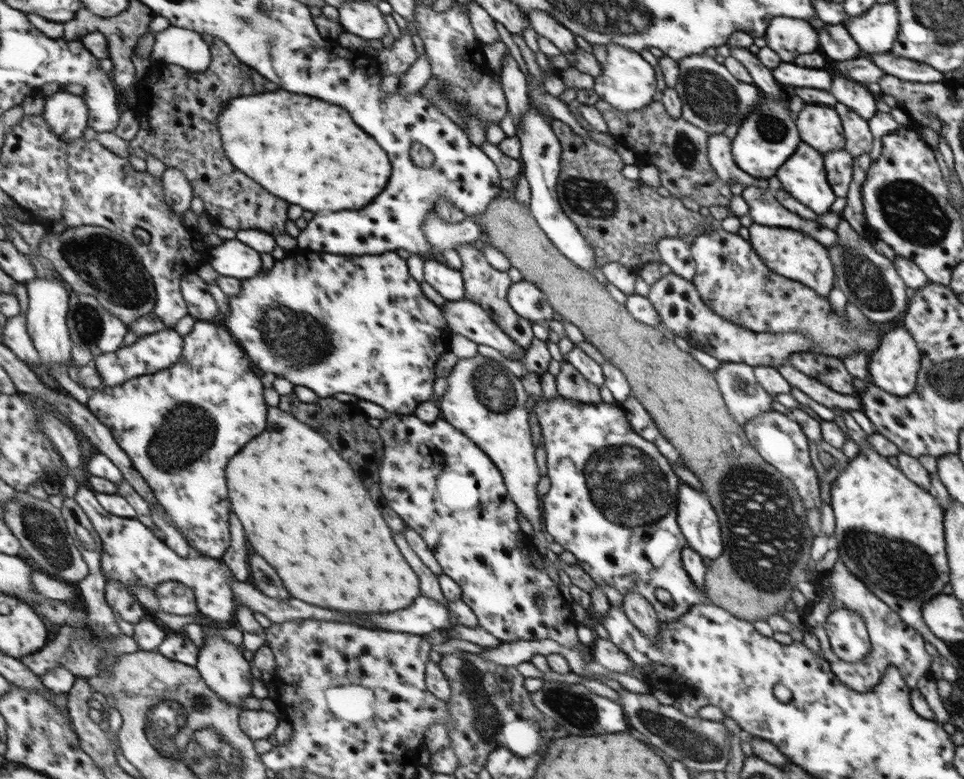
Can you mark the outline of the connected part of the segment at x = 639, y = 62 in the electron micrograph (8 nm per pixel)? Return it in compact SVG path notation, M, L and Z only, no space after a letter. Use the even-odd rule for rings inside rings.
M616 43L592 45L593 55L598 59L602 72L594 77L594 86L599 98L621 111L646 110L656 94L656 72L640 54Z

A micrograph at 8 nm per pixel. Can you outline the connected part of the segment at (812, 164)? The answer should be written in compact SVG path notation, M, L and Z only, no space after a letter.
M802 141L800 152L791 158L788 164L784 164L784 172L776 178L792 196L796 196L802 204L808 204L816 214L828 213L836 196L827 179L823 154Z

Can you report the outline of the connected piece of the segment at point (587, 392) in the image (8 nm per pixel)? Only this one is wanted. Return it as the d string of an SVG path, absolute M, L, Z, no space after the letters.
M567 360L561 363L561 371L556 375L557 391L562 398L576 403L599 404L599 387L592 384L581 372L578 372Z

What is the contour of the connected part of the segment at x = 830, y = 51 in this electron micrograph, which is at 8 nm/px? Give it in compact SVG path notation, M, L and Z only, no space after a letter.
M844 23L828 25L820 29L820 51L829 60L854 60L860 57L861 48L854 42L854 38L848 34Z

